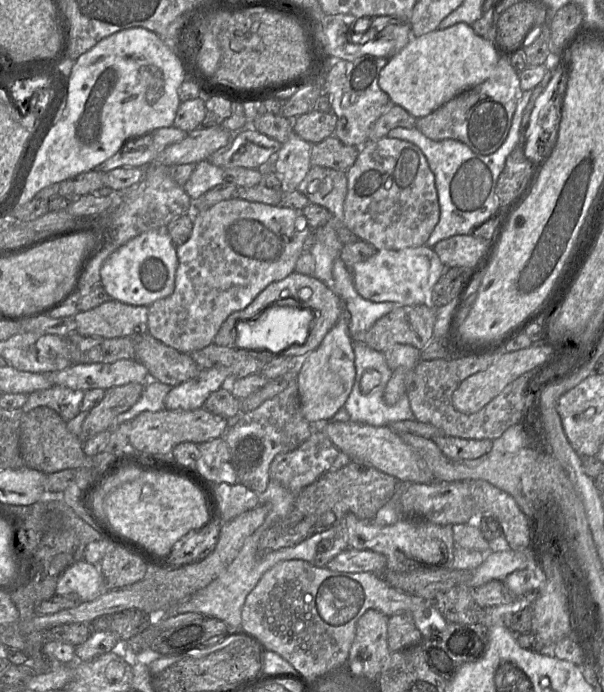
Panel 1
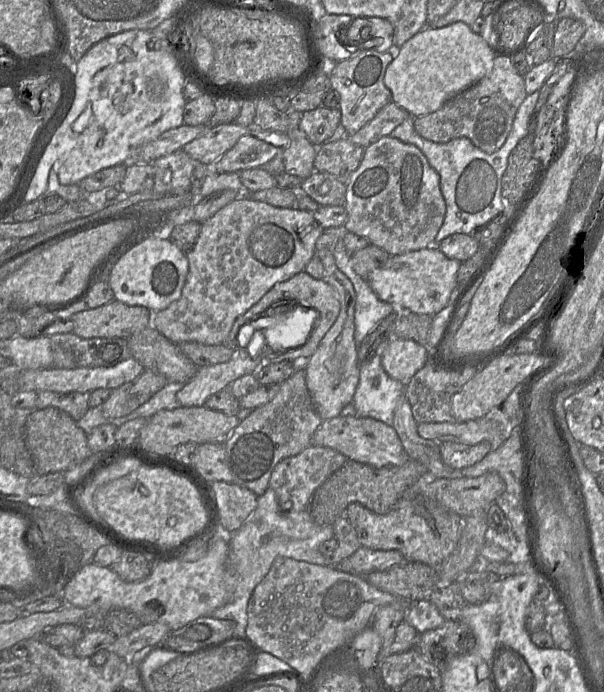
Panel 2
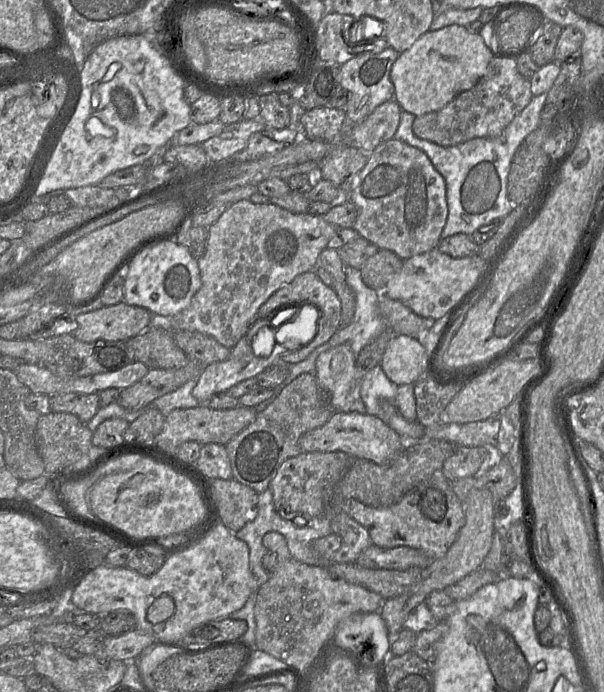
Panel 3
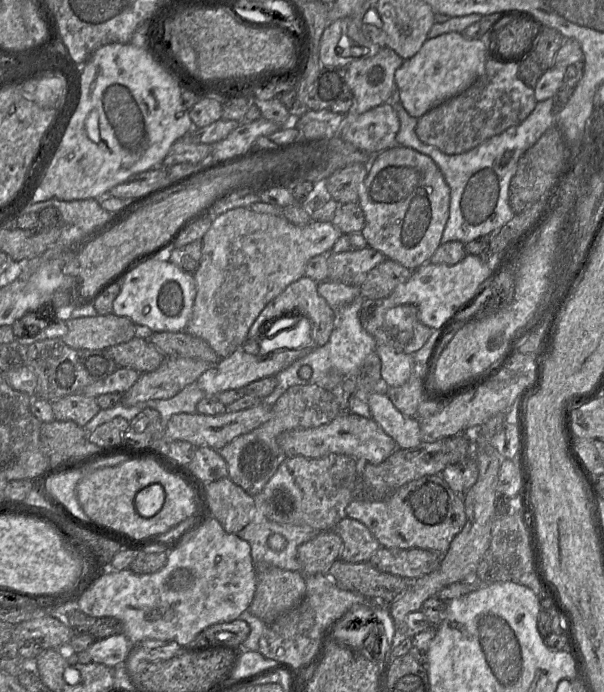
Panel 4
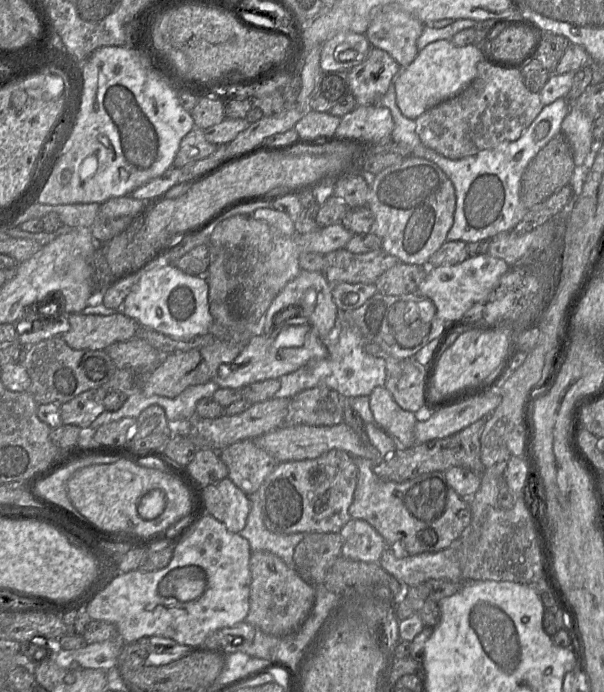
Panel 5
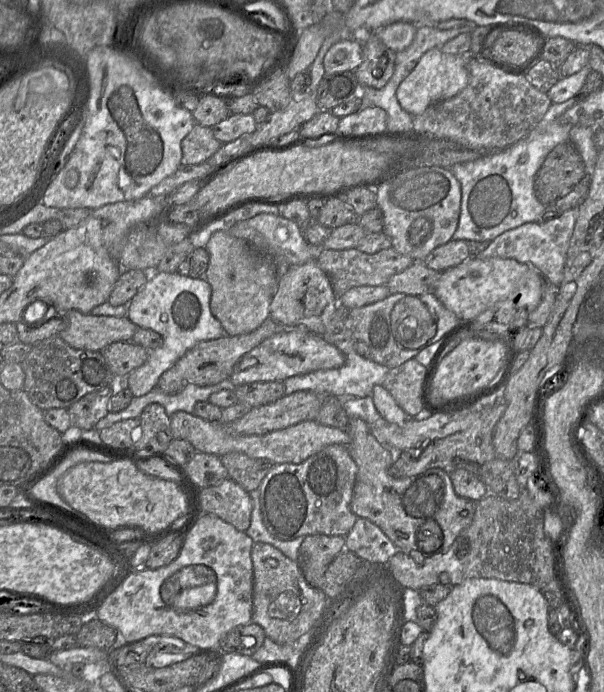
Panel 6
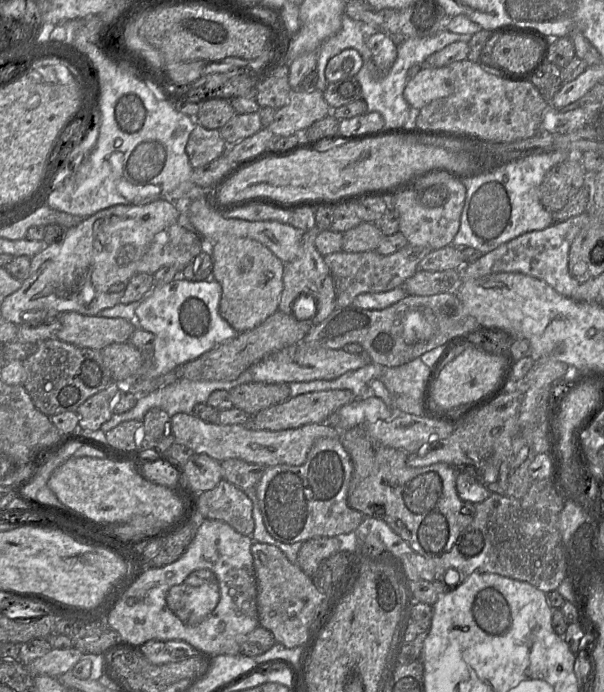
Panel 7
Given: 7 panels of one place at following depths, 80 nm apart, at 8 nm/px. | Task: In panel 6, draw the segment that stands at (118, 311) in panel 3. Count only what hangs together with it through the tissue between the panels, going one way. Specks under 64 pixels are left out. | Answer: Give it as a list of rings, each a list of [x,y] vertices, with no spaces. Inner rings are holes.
[[[78,310],[61,312],[67,320],[67,327],[58,335],[60,338],[76,349],[101,351],[107,345],[118,341],[131,341],[138,328],[127,316],[97,316],[90,313],[82,313]]]

